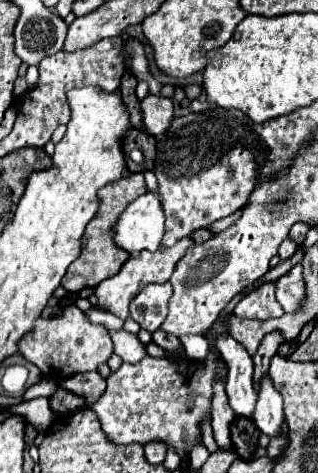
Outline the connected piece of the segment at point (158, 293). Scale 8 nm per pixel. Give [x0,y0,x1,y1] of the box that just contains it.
[131,285,171,333]

